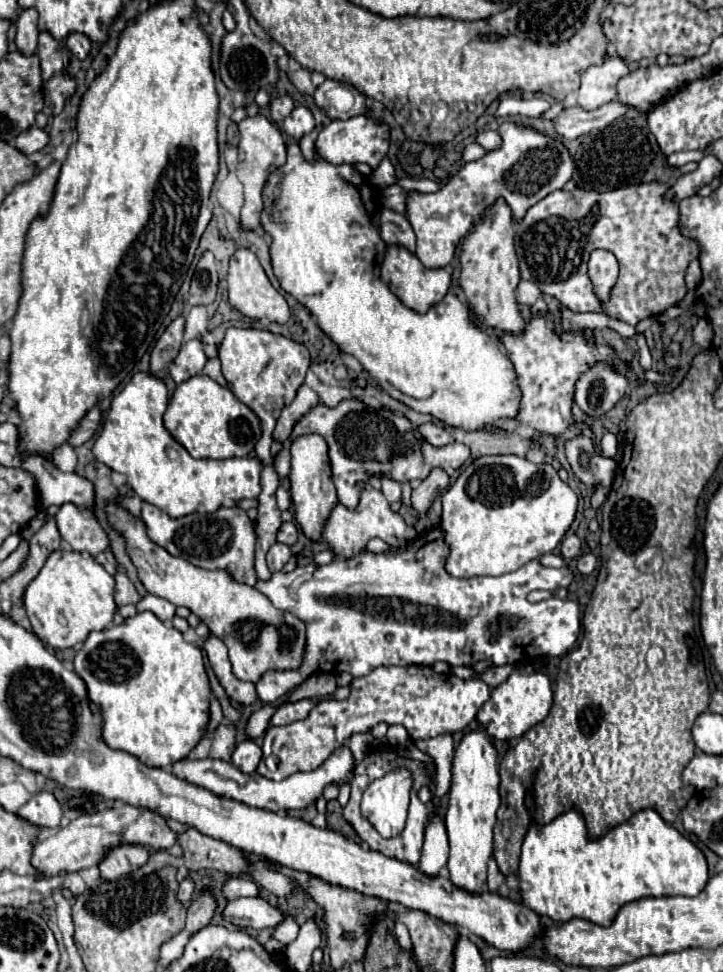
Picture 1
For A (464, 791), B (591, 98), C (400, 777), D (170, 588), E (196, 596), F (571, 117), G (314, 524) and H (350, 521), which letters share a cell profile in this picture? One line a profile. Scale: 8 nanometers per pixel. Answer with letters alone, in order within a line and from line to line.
A
B
C
D E
F
G
H

